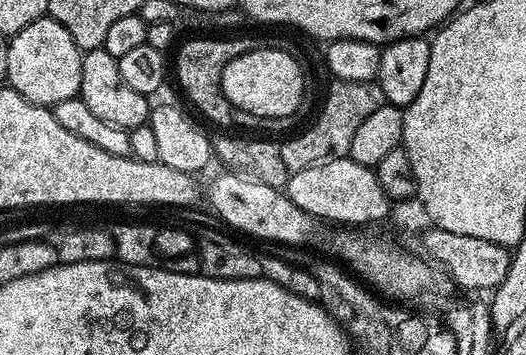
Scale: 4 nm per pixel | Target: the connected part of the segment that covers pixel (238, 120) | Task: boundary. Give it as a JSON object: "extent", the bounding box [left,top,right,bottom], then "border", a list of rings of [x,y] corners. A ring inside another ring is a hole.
{"extent":[174,35,266,129],"border":[[[248,35],[245,39],[188,39],[175,48],[176,63],[174,59],[174,79],[180,82],[184,95],[213,123],[216,129],[240,129],[236,127],[260,127],[262,121],[245,111],[237,111],[226,101],[226,93],[222,93],[222,69],[234,57],[256,47],[265,46],[266,39],[262,36]]]}

